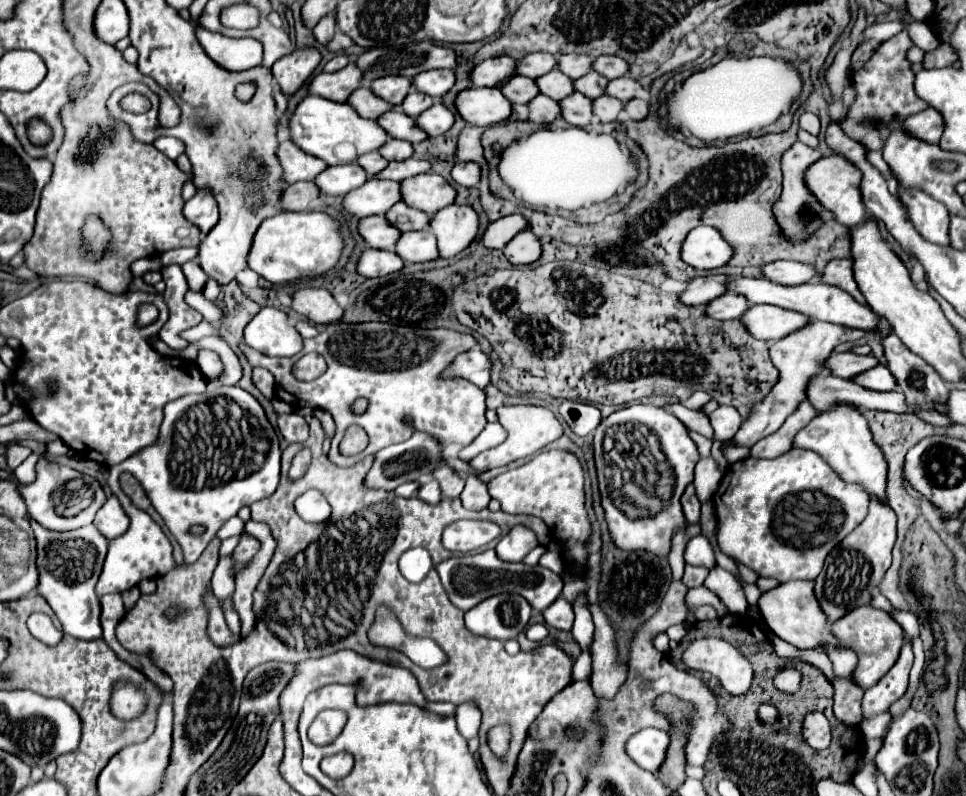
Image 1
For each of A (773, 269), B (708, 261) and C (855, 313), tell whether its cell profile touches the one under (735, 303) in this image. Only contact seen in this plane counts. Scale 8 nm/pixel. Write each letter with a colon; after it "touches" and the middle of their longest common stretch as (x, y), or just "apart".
A: apart
B: apart
C: touches (741, 294)

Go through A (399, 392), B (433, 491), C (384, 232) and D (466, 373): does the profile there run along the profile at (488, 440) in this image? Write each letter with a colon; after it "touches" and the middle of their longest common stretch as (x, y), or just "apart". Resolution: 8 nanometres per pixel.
A: touches (476, 436)
B: apart
C: apart
D: apart

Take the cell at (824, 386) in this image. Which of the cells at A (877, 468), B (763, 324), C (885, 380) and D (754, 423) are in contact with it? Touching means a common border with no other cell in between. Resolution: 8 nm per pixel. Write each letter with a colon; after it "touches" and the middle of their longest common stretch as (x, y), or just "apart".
A: touches (842, 403)
B: apart
C: touches (871, 388)
D: touches (808, 384)

